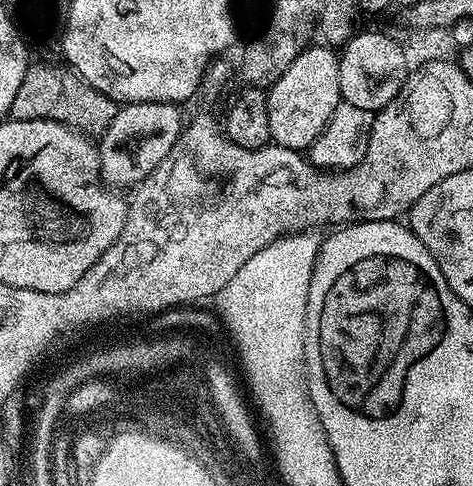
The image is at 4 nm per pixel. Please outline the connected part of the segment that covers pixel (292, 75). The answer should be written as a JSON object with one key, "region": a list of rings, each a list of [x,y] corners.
{"region":[[[311,44],[307,46],[292,64],[288,64],[288,72],[280,76],[274,85],[269,87],[268,128],[270,142],[275,146],[283,146],[299,152],[309,151],[310,145],[324,132],[328,120],[332,120],[332,112],[336,112],[338,103],[342,101],[340,92],[340,68],[338,54],[329,45]]]}

